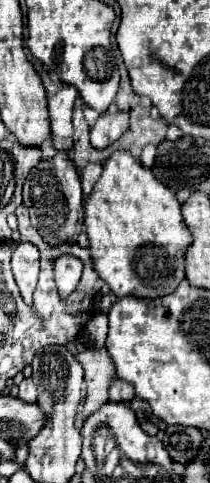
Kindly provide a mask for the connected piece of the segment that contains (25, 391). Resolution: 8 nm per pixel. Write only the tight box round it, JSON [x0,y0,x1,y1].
[19,378,37,402]

